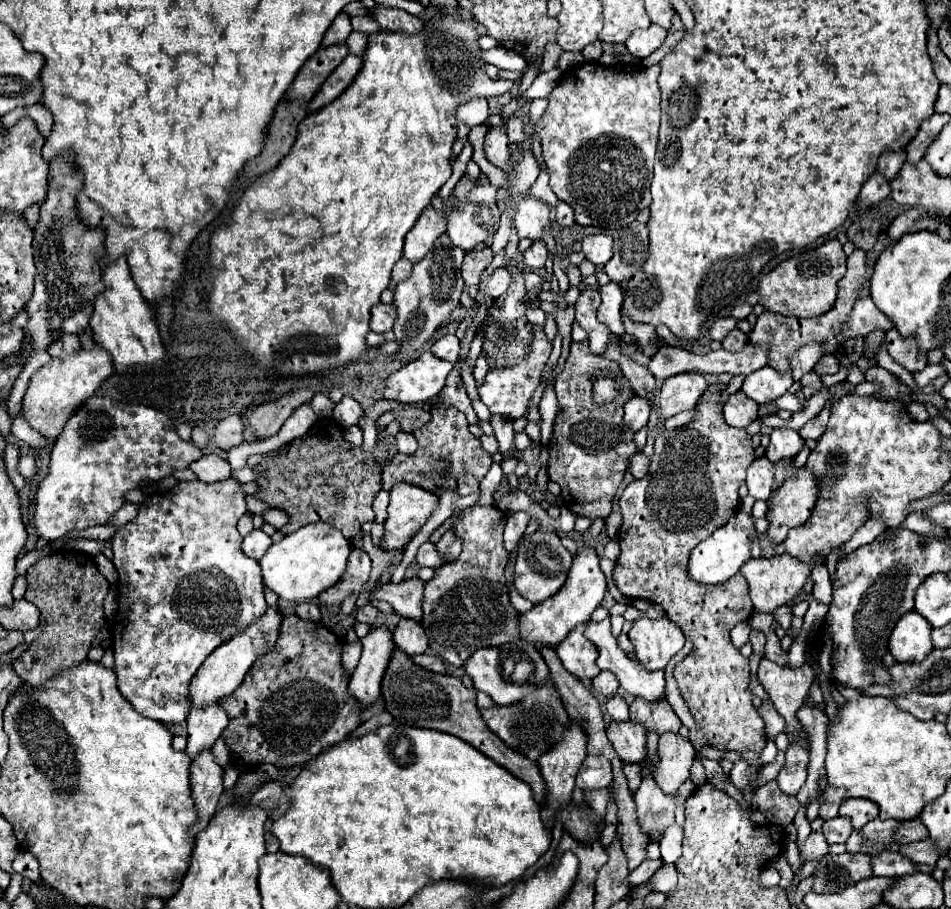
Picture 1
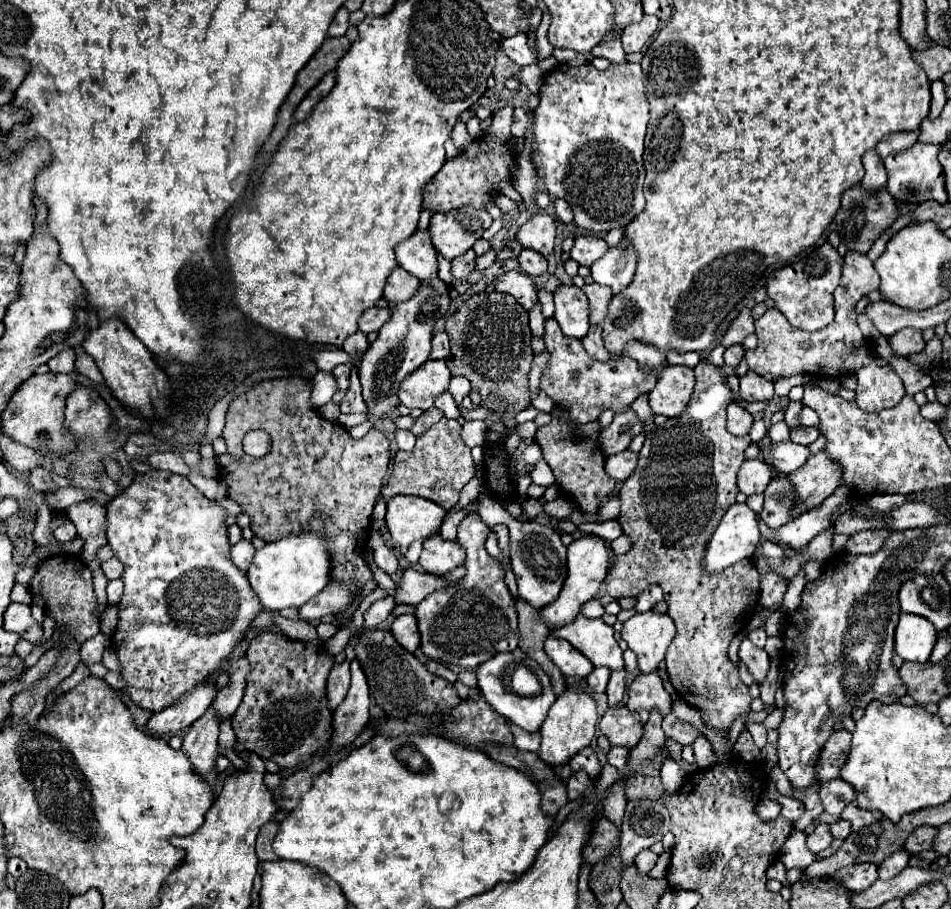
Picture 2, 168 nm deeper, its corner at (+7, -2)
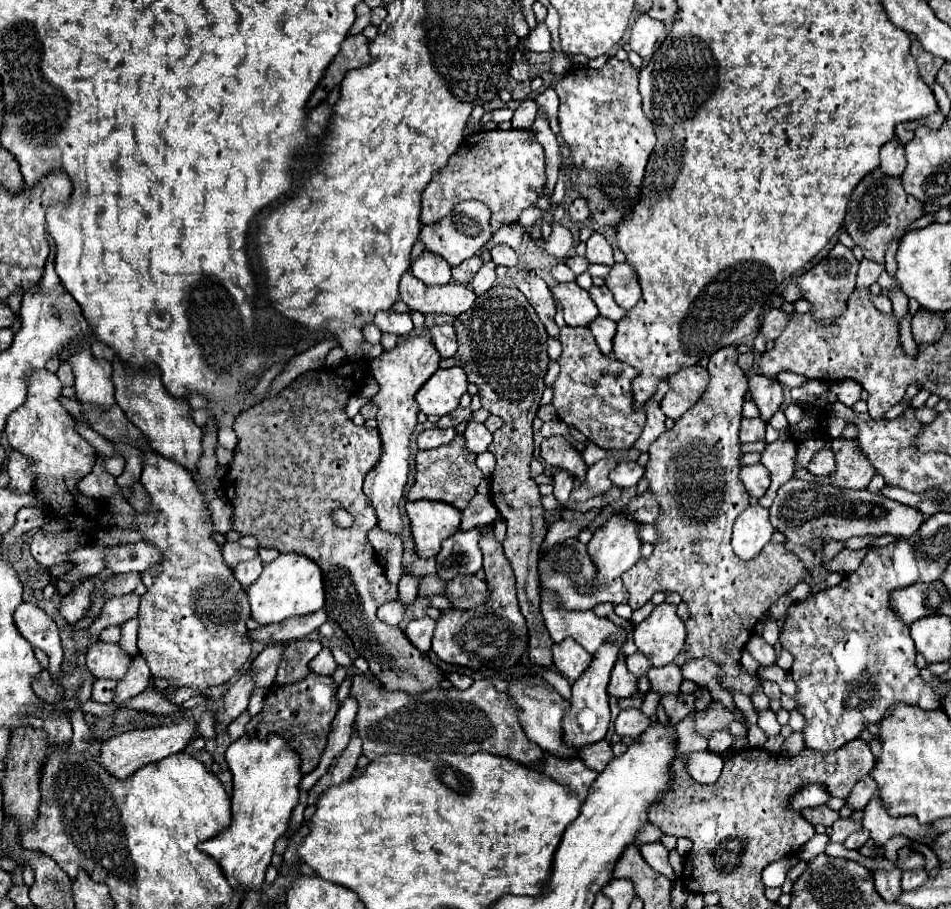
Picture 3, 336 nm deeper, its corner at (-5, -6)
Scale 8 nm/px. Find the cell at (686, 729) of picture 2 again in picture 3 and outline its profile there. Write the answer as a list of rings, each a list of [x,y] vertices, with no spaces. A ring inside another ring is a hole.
[[[712,702],[706,710],[696,714],[694,726],[704,738],[710,738],[714,730],[724,730],[730,726],[730,722],[740,722],[740,720],[746,720],[746,716],[740,710],[730,710],[720,702]]]

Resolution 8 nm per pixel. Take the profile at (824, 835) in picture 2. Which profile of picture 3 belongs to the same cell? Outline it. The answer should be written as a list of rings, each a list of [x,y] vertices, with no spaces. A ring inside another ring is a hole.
[[[838,818],[832,826],[830,840],[832,842],[844,842],[852,832],[858,832],[858,830],[862,830],[860,822],[854,822],[852,818]]]

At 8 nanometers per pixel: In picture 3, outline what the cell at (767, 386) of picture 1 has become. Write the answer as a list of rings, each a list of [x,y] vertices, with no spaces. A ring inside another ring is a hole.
[[[762,374],[748,376],[748,392],[760,410],[760,420],[768,422],[772,414],[782,406],[782,386],[776,378],[766,378]]]

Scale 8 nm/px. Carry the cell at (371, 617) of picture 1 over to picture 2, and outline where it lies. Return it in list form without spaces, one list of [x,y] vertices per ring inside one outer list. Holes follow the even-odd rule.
[[[390,596],[374,602],[374,604],[364,612],[364,628],[374,630],[378,624],[382,624],[382,622],[390,616],[390,612],[392,612],[394,606],[396,606],[396,604],[394,604],[394,600],[392,600]]]

